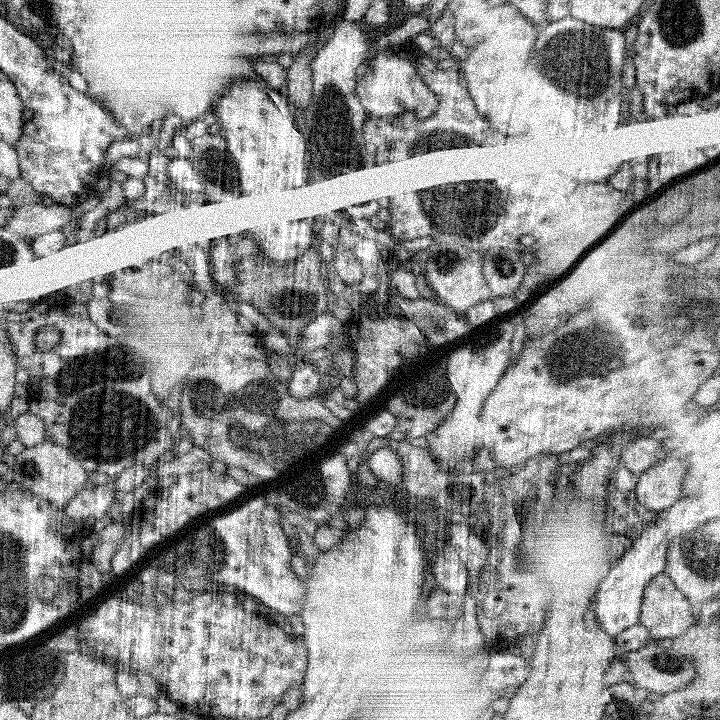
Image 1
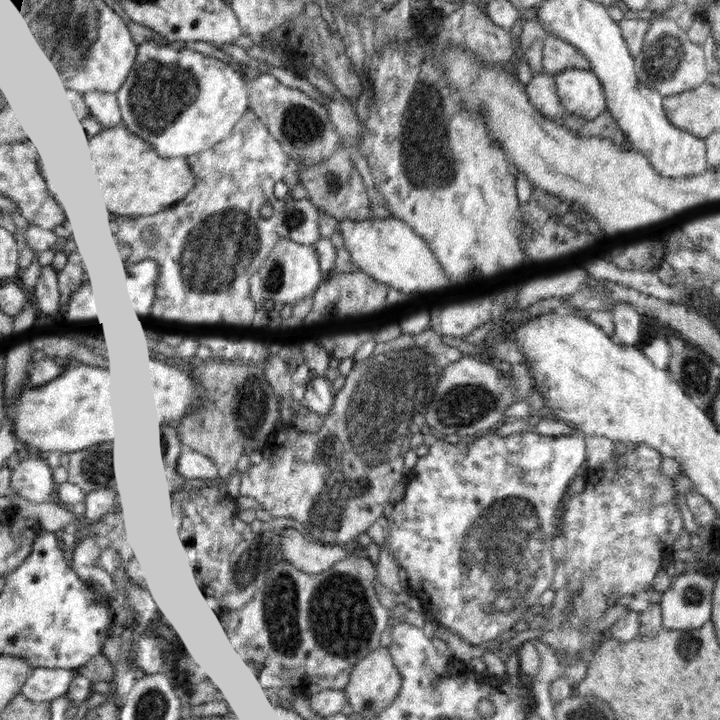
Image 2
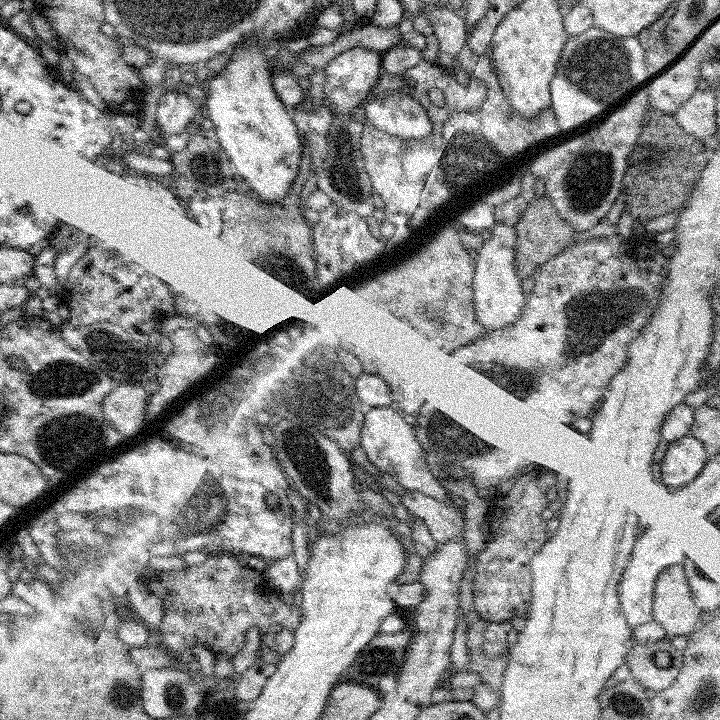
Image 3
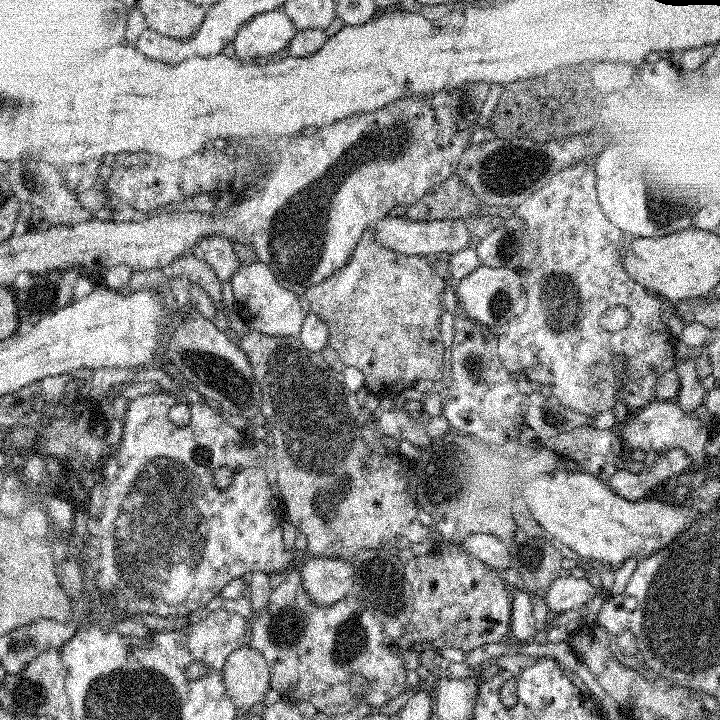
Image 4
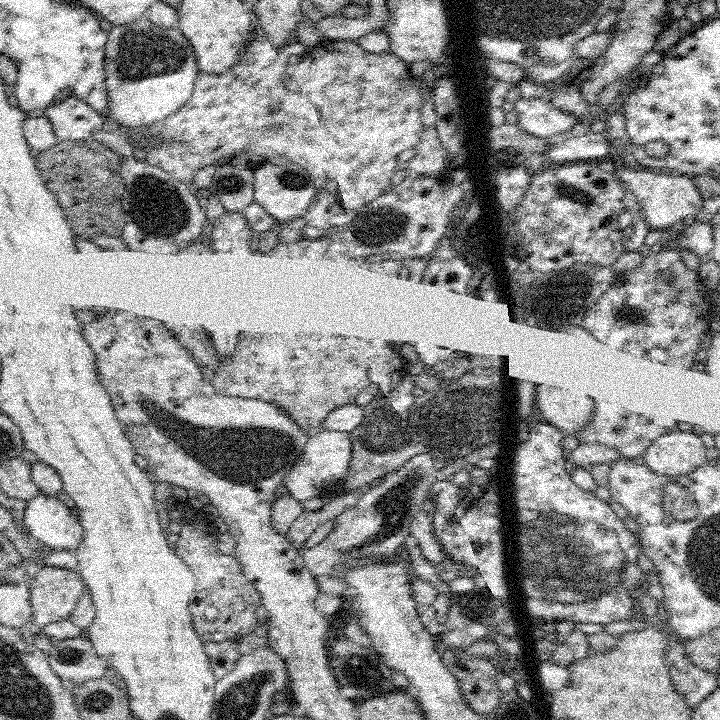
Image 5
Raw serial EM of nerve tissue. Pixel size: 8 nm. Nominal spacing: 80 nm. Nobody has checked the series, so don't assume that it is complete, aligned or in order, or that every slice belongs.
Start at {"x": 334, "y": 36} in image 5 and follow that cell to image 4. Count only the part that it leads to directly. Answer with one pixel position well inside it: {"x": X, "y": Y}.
{"x": 690, "y": 391}

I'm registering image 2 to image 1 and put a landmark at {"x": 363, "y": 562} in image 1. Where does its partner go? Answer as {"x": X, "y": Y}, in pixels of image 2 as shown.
{"x": 546, "y": 365}

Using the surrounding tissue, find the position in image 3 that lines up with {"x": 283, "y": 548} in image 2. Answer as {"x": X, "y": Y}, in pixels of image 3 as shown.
{"x": 126, "y": 376}

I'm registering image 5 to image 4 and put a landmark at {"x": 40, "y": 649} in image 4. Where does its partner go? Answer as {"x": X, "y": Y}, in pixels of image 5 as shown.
{"x": 691, "y": 661}

